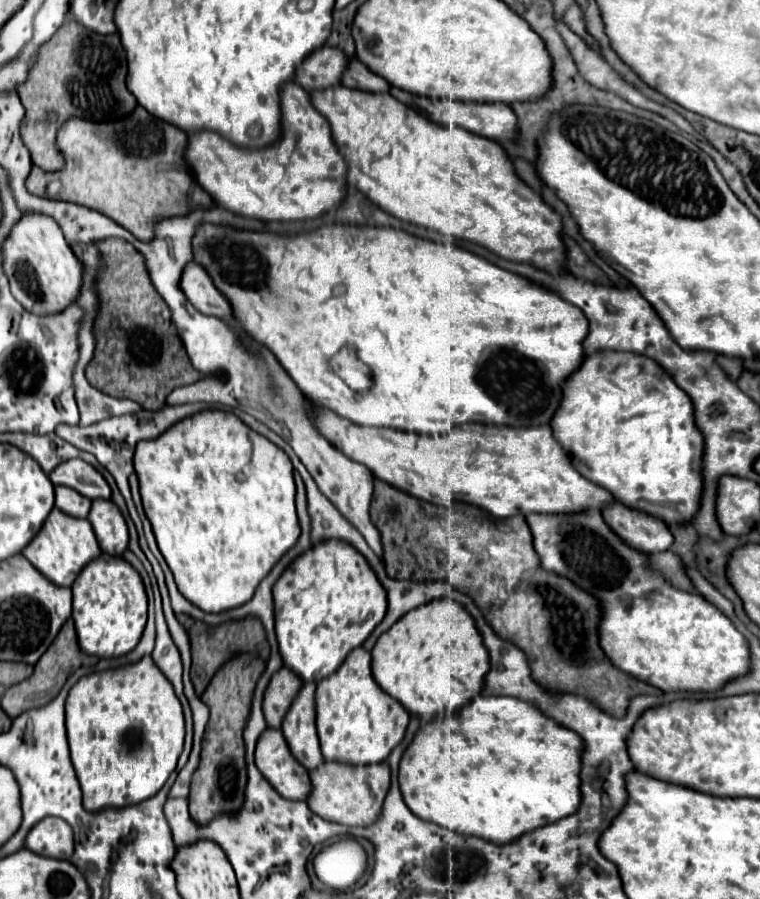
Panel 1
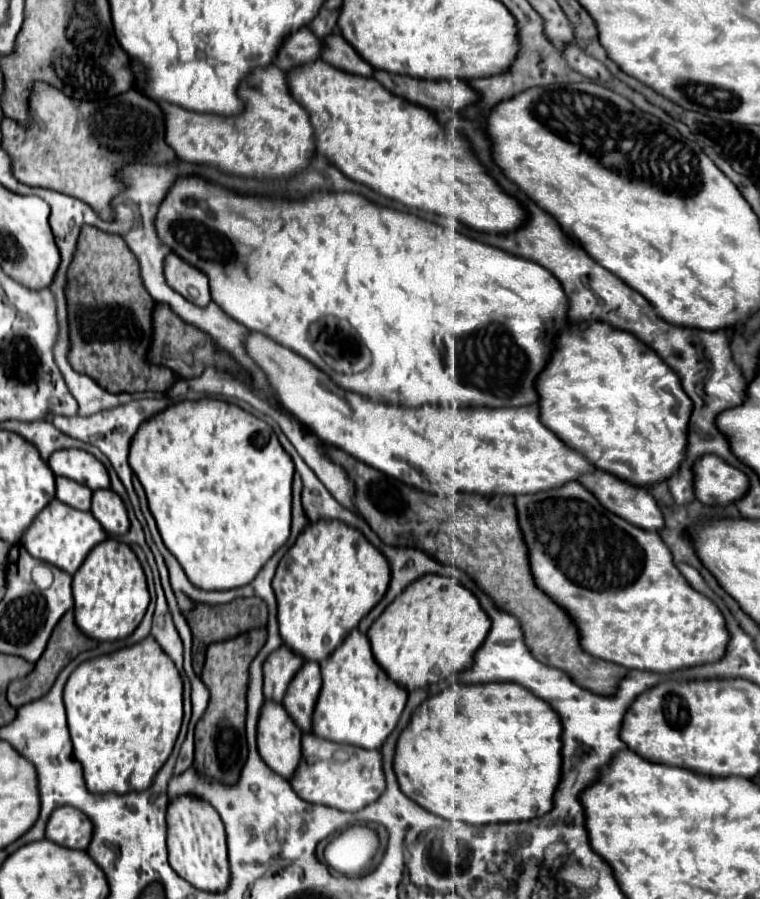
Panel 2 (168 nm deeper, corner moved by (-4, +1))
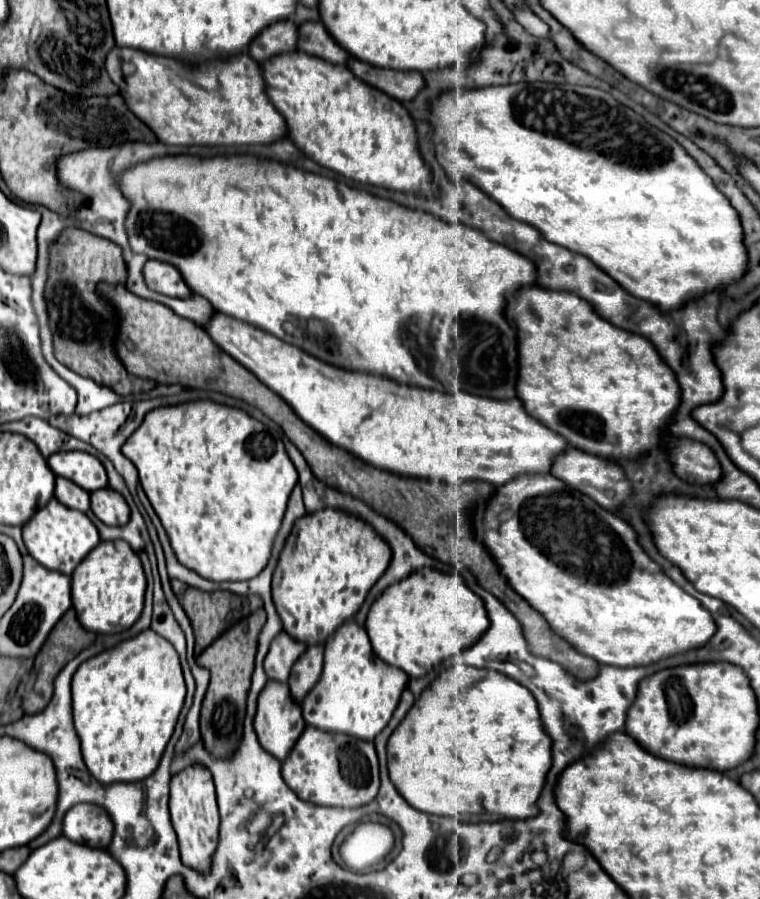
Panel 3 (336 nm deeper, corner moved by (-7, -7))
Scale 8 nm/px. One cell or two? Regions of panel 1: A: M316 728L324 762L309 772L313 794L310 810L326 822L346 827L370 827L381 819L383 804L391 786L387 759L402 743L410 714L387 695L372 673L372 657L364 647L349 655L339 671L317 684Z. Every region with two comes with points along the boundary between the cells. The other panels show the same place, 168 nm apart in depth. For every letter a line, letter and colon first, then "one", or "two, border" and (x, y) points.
A: two, border (325, 760), (353, 767), (386, 762)

